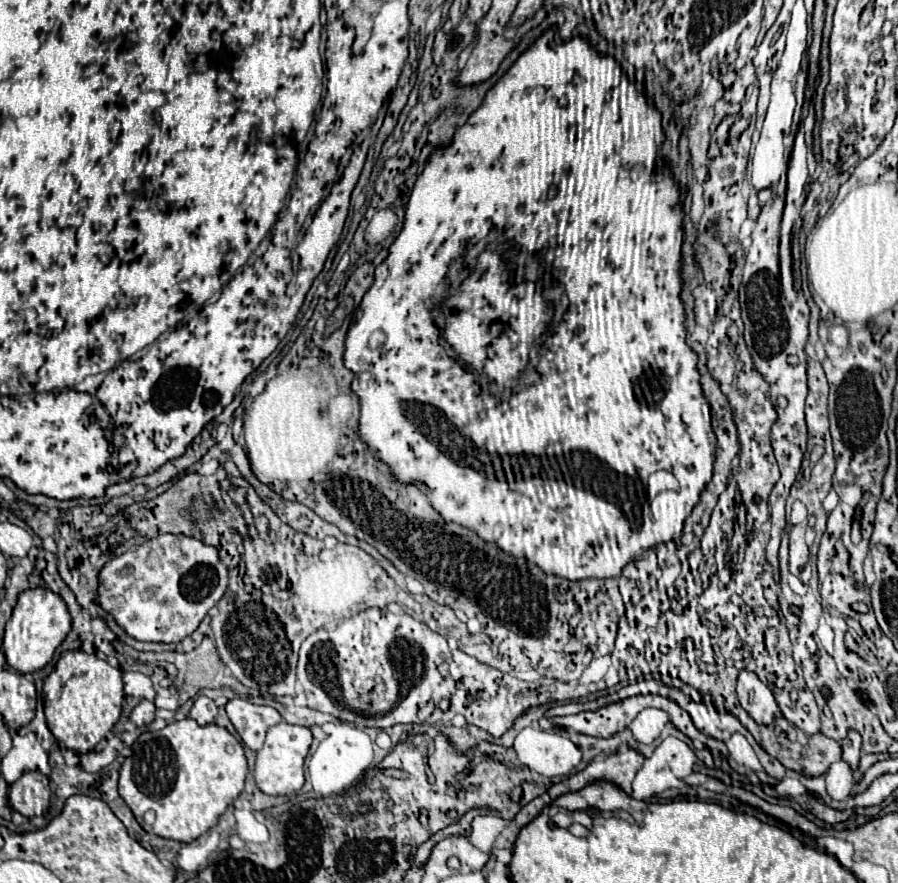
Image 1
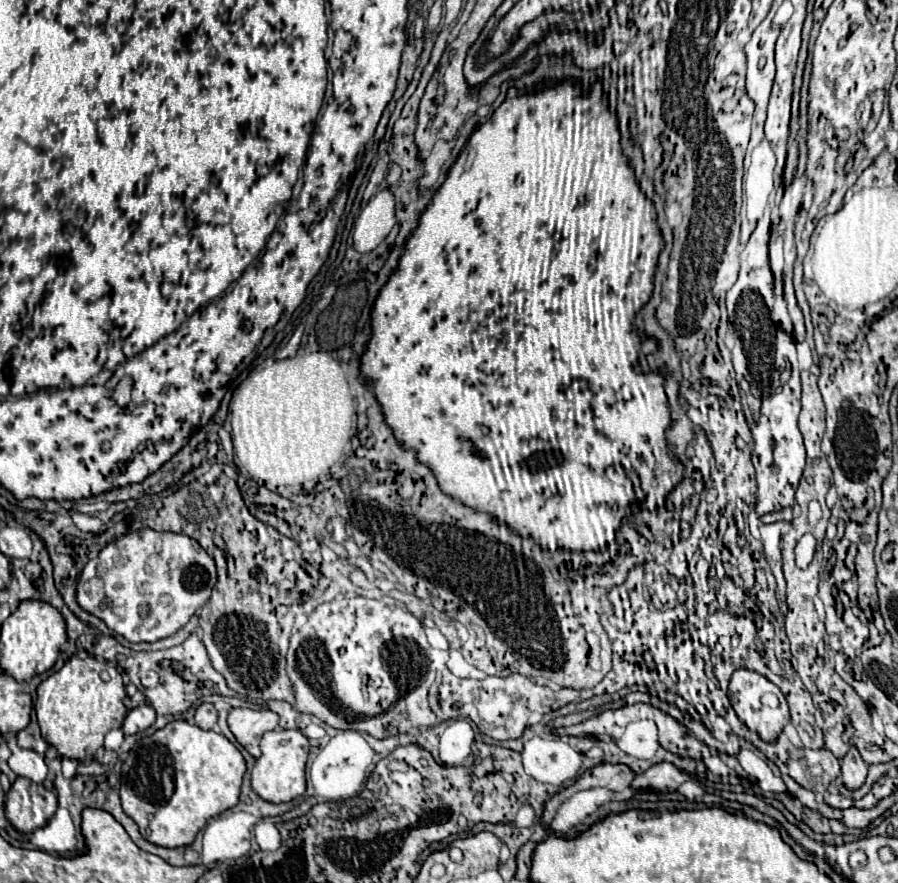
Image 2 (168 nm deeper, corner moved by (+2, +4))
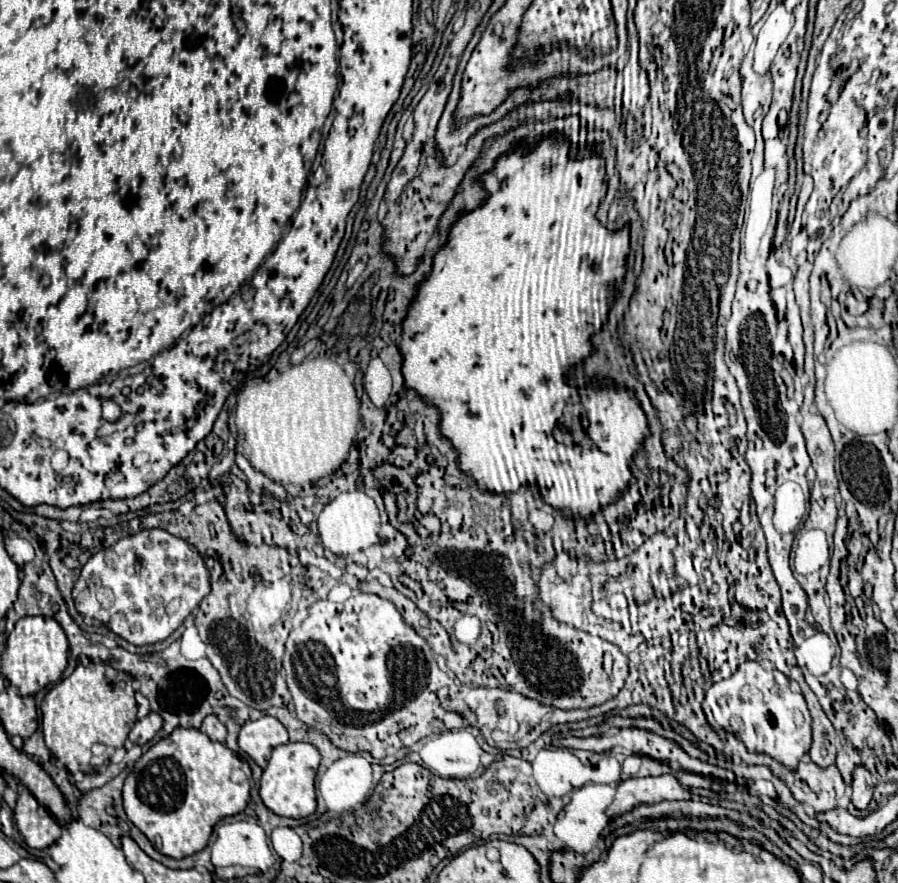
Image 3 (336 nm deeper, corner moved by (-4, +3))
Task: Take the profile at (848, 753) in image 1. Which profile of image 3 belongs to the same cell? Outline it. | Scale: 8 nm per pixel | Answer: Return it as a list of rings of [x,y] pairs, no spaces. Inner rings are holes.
[[[858,766],[854,770],[854,782],[852,782],[852,804],[858,810],[864,810],[872,800],[874,788],[876,788],[876,780],[870,776],[870,772],[864,766]]]

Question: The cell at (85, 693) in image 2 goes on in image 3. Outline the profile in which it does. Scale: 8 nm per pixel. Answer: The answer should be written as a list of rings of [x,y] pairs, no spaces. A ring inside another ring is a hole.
[[[92,662],[90,666],[78,666],[68,678],[62,678],[54,688],[46,694],[42,702],[42,732],[46,740],[46,748],[68,768],[70,774],[74,772],[84,772],[92,774],[96,772],[112,754],[116,748],[124,746],[124,740],[128,738],[130,728],[136,722],[136,700],[134,700],[134,690],[132,690],[132,676],[126,672],[114,670],[110,664],[104,662]],[[124,682],[124,688],[118,688],[116,684]],[[102,744],[104,752],[94,754],[94,746]]]

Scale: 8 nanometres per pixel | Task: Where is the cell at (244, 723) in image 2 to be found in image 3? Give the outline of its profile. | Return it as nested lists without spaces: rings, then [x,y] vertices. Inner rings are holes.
[[[262,716],[260,720],[246,722],[240,728],[238,746],[244,750],[260,768],[266,768],[270,754],[276,746],[288,744],[286,728],[272,716]]]

